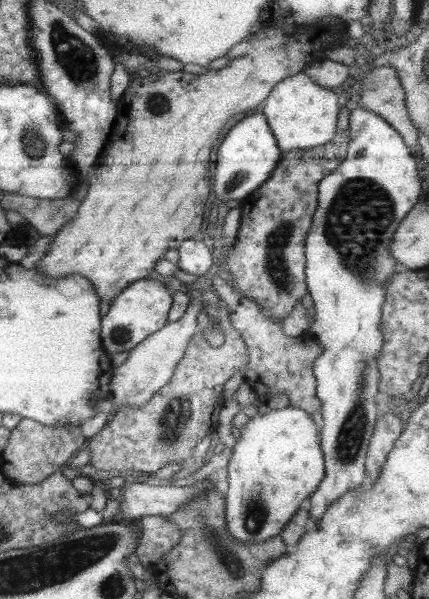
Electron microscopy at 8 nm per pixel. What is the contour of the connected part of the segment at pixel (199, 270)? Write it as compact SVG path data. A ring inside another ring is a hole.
M186 239L177 248L178 269L194 276L207 276L213 265L213 256L210 254L204 241Z

